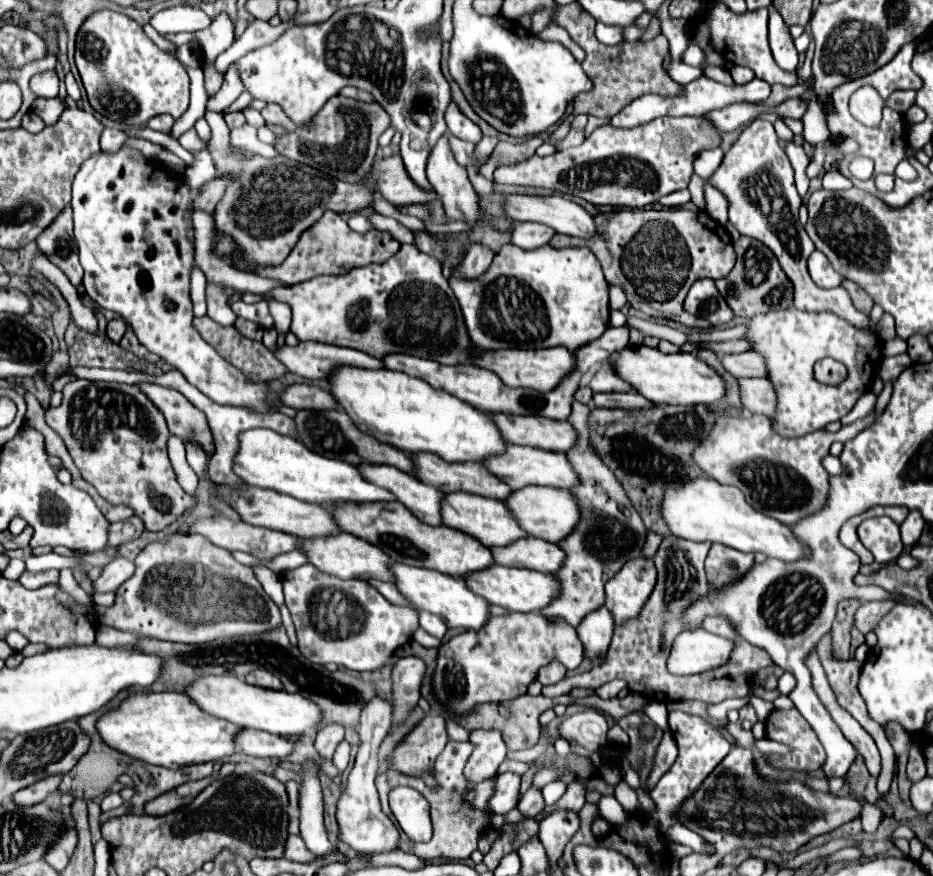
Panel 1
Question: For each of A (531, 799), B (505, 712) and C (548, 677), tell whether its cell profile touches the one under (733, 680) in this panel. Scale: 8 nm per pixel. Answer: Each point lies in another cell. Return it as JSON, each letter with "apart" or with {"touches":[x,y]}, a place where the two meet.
{"A":"apart","B":{"touches":[554,696]},"C":{"touches":[555,683]}}

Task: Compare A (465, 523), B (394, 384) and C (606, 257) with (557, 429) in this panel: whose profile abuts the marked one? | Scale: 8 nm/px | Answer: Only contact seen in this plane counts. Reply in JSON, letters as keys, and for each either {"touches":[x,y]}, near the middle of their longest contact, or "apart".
{"A":"apart","B":{"touches":[496,427]},"C":"apart"}

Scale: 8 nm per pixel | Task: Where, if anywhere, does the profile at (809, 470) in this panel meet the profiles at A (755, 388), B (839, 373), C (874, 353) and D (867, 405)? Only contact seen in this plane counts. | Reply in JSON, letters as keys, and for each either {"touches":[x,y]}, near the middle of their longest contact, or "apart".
{"A":{"touches":[759,413]},"B":"apart","C":{"touches":[790,437]},"D":{"touches":[858,418]}}

